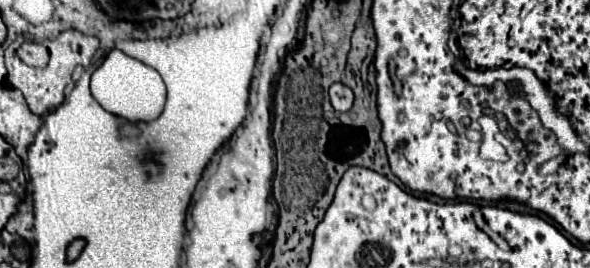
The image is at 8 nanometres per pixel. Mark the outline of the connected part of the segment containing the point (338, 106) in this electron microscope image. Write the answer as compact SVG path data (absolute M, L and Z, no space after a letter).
M335 82L331 88L331 104L337 112L347 112L353 106L353 90L349 86L345 86L343 82Z

